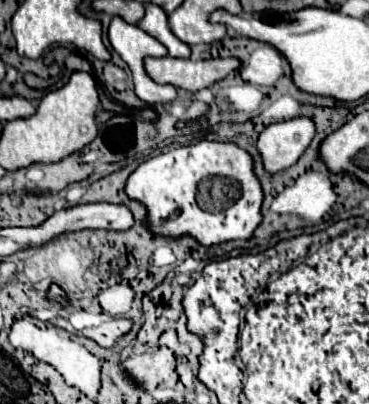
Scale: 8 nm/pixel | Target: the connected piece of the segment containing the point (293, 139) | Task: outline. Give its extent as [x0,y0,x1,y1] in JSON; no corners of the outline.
[256,118,314,174]

